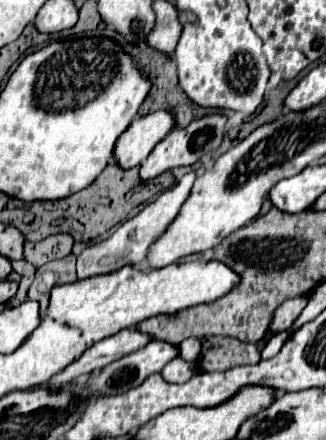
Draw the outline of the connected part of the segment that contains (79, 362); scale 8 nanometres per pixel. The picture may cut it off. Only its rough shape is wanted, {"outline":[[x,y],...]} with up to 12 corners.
{"outline":[[121,330],[85,350],[45,386],[59,390],[151,342]]}

